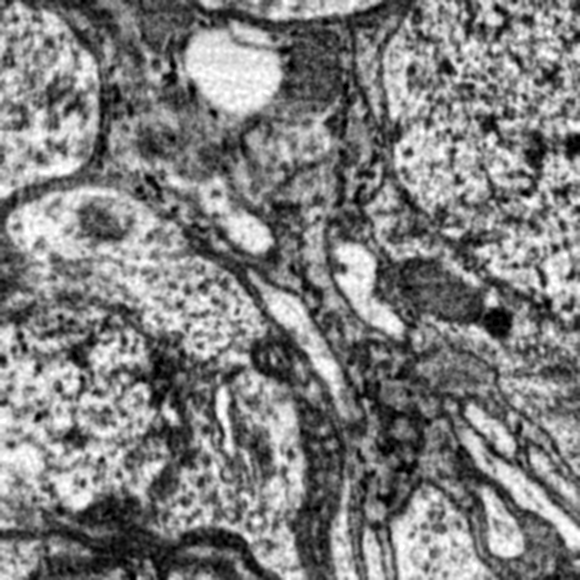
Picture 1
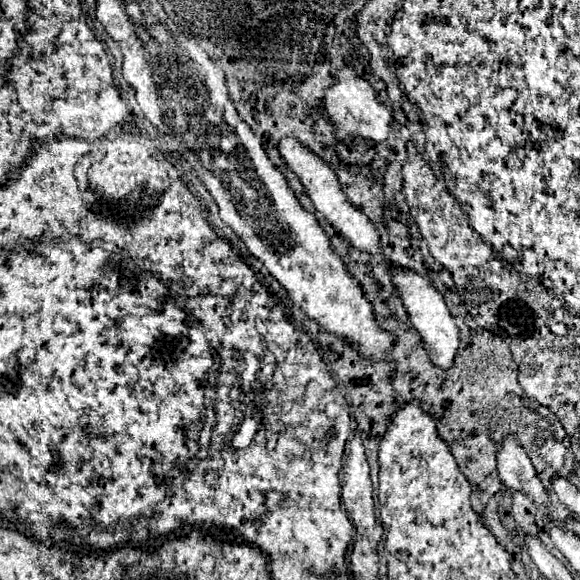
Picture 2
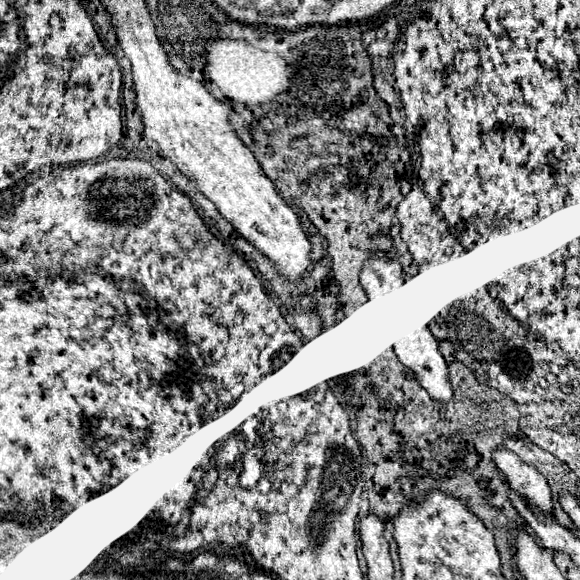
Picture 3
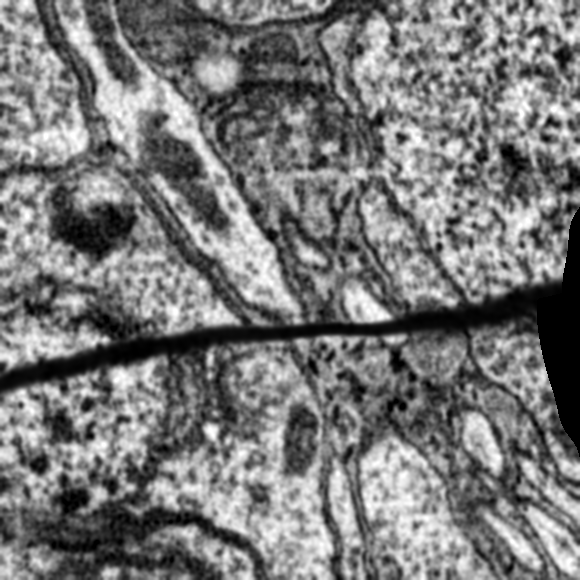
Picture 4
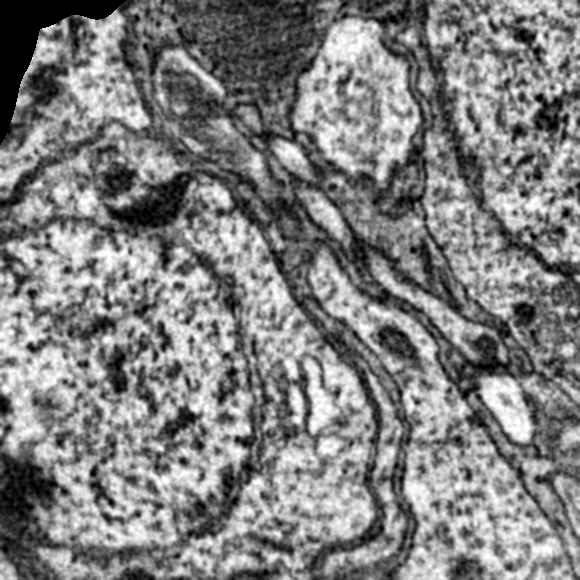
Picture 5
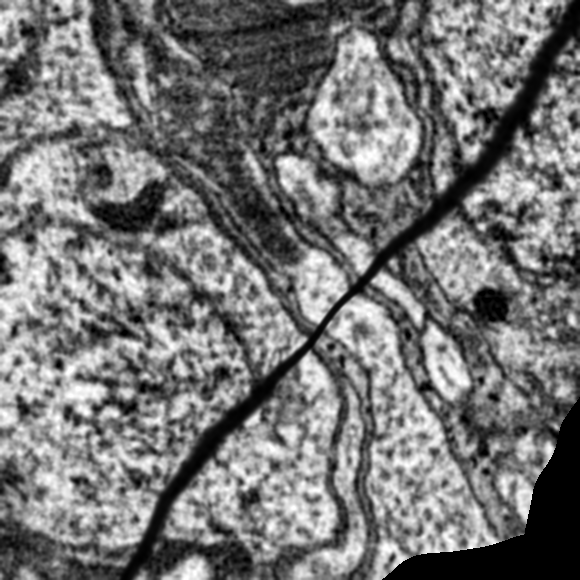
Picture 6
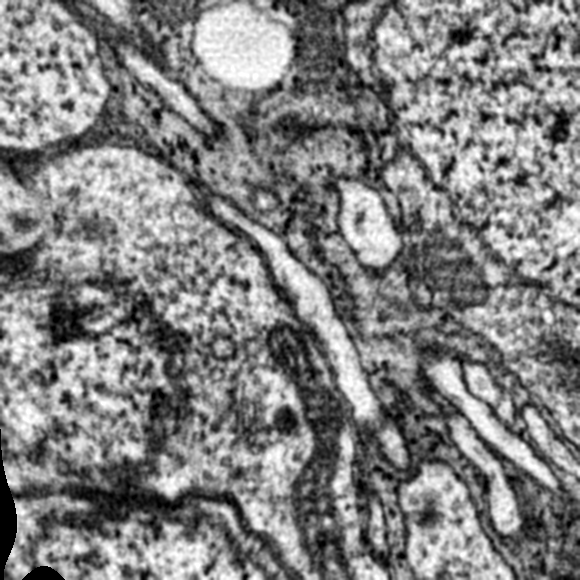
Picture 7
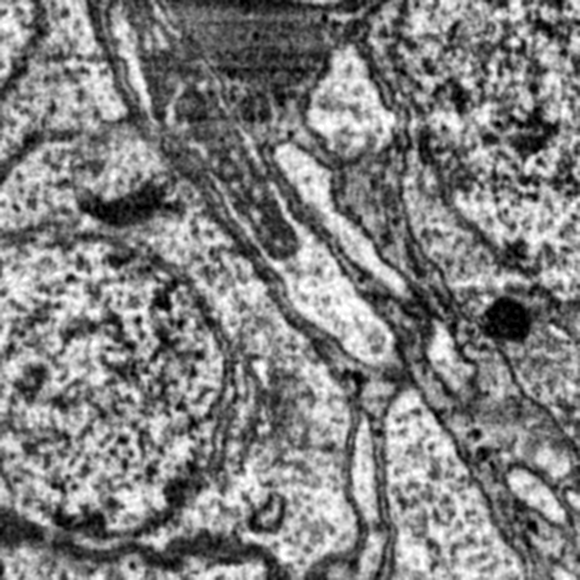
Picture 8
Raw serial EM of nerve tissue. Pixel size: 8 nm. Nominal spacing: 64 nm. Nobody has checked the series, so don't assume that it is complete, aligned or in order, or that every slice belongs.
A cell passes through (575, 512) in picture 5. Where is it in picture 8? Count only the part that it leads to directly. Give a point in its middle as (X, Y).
(526, 486)

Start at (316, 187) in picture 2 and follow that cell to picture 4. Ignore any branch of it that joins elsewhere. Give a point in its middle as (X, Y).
(305, 250)

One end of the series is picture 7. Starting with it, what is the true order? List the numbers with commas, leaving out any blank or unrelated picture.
7, 1, 3, 4, 2, 8, 6, 5

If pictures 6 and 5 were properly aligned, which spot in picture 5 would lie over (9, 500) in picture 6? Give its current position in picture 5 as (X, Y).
(20, 494)

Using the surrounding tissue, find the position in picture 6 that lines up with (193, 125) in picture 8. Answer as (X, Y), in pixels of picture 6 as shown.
(200, 139)

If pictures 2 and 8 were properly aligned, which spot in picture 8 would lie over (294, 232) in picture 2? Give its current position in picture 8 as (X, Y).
(292, 234)

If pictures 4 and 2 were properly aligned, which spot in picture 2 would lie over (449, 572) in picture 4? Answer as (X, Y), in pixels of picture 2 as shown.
(465, 567)

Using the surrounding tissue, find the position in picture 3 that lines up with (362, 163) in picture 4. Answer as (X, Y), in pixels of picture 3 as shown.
(407, 171)

